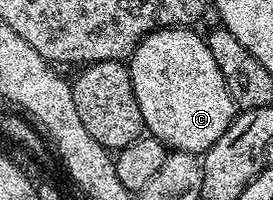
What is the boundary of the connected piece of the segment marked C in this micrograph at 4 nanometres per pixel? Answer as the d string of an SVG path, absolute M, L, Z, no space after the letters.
M191 27L187 28L159 28L158 31L152 32L146 38L142 38L142 42L132 51L130 59L127 61L130 70L130 78L134 82L134 98L138 98L138 110L142 110L142 118L147 135L155 136L156 139L164 143L164 147L169 150L178 152L190 152L195 154L203 154L209 148L214 146L214 142L218 142L218 138L222 138L222 134L226 134L226 130L232 125L232 120L238 115L238 105L232 100L230 90L226 90L226 82L222 78L222 70L218 70L218 62L214 62L214 54L210 54L207 39L203 35L192 32Z

